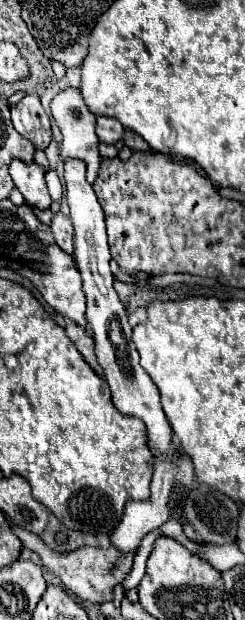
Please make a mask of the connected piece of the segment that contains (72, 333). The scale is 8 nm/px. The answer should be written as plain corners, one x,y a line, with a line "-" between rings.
67,321
65,325
65,333
67,337
73,341
73,345
79,349
79,353
83,355
83,359
91,365
91,369
99,375
103,375
103,371
99,369
99,363
95,361
95,343
93,343
93,337
87,335
81,327
77,327
73,321

